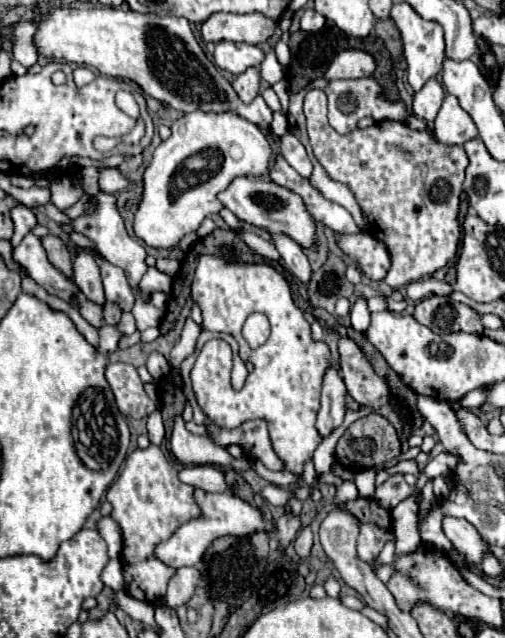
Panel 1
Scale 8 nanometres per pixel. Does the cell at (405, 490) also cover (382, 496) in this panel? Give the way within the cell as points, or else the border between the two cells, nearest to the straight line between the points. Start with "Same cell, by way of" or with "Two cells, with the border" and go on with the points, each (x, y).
Same cell, by way of (393, 494)

